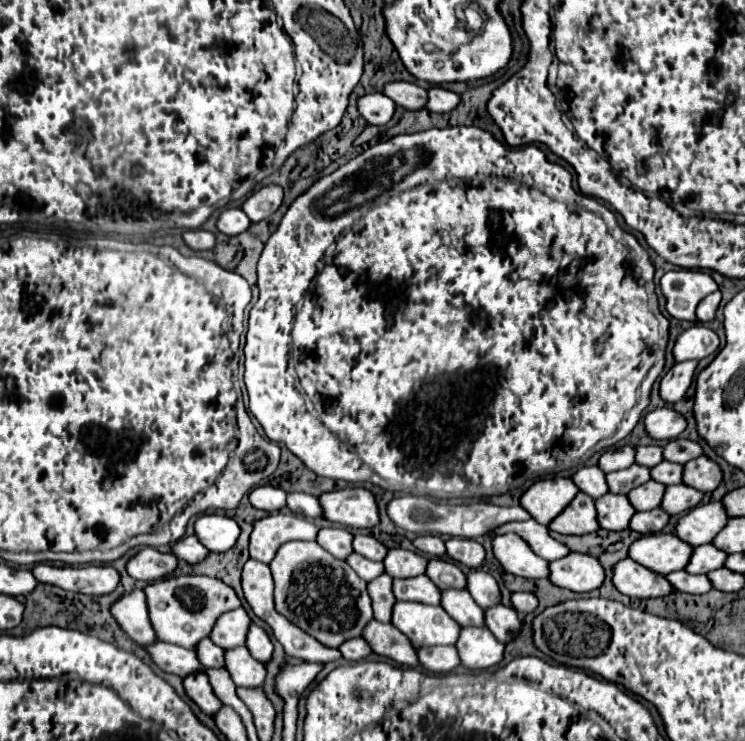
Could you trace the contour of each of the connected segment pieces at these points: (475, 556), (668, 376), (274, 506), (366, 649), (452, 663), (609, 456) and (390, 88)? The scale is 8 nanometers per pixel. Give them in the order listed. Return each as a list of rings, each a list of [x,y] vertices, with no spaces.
[[[450,538],[444,542],[446,546],[446,554],[464,564],[466,568],[478,568],[484,560],[484,548],[476,542],[476,540],[468,540],[468,538]]]
[[[696,360],[678,362],[664,374],[664,378],[660,380],[660,388],[658,388],[664,402],[678,402],[684,398],[686,390],[692,384],[696,366],[698,366]]]
[[[258,486],[250,492],[248,496],[250,504],[258,510],[266,510],[266,512],[274,512],[286,506],[286,492],[274,486]]]
[[[352,638],[348,642],[344,642],[340,648],[342,652],[342,658],[348,660],[348,662],[358,662],[358,660],[364,660],[372,650],[370,646],[364,642],[364,638]]]
[[[422,646],[416,650],[418,662],[428,672],[450,672],[460,664],[460,658],[456,654],[454,646]]]
[[[620,446],[620,448],[612,448],[606,450],[600,460],[598,460],[598,468],[608,472],[616,472],[616,470],[624,470],[630,464],[634,464],[634,454],[636,450],[632,446]]]
[[[402,80],[388,82],[382,92],[390,96],[396,106],[402,106],[406,110],[420,110],[426,106],[426,100],[428,100],[426,90],[414,82],[402,82]]]

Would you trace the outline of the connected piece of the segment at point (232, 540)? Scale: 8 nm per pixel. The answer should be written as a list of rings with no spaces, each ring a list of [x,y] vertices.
[[[204,514],[194,522],[194,534],[210,552],[224,552],[236,544],[240,526],[224,514]]]

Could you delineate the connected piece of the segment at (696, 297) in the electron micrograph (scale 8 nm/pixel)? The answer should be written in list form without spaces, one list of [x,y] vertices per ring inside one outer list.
[[[672,270],[660,278],[660,290],[666,298],[666,310],[672,318],[696,322],[696,306],[702,298],[716,292],[714,278],[700,270]]]

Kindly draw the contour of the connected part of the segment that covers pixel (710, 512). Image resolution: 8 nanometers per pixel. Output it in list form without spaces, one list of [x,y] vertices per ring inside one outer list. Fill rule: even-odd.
[[[708,502],[684,514],[674,526],[674,534],[682,542],[688,542],[690,546],[696,548],[712,542],[712,538],[726,526],[726,522],[728,522],[728,516],[724,514],[724,508],[720,506],[720,502]]]

